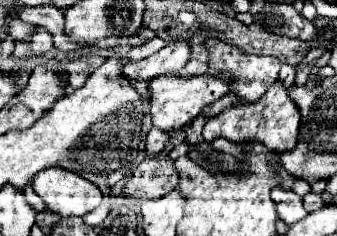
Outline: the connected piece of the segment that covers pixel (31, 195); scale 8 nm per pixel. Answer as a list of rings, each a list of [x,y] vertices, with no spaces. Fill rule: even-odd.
[[[28,184],[25,189],[24,193],[26,196],[26,201],[34,210],[36,210],[38,213],[43,211],[45,209],[44,203],[42,201],[42,198],[36,195],[36,193],[32,189],[32,185]]]

